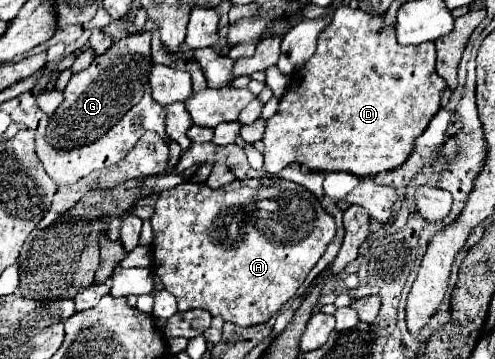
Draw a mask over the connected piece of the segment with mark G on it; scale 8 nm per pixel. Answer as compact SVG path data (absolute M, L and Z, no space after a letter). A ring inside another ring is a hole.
M131 33L113 43L103 55L95 57L87 69L75 73L63 89L63 103L47 125L45 141L57 149L89 145L103 137L135 103L139 103L147 89L149 67L153 65L149 41L149 33Z

